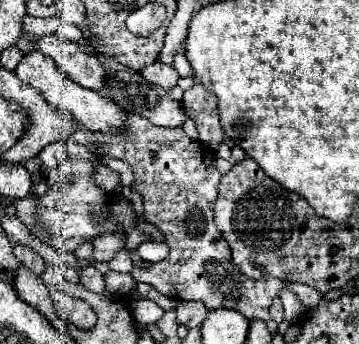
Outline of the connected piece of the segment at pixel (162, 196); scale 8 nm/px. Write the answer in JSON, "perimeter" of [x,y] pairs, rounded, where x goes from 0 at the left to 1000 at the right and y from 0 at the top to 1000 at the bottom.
{"perimeter":[[[359,331],[348,343],[343,372],[326,390],[287,390],[287,384],[253,384],[253,390],[259,390],[259,419],[276,436],[276,453],[298,448],[309,459],[331,459],[331,465],[348,465],[354,477],[365,477],[370,506],[376,506],[365,552],[393,564],[404,640],[432,651],[454,674],[460,703],[471,715],[471,744],[460,756],[409,762],[415,773],[370,773],[365,802],[376,820],[409,820],[471,866],[565,872],[577,895],[593,895],[593,901],[599,895],[649,895],[649,901],[682,913],[694,930],[733,930],[733,936],[749,930],[749,895],[760,884],[760,866],[772,866],[788,837],[805,837],[811,849],[822,849],[822,860],[850,884],[850,895],[883,890],[883,878],[894,872],[894,855],[855,826],[794,820],[794,814],[749,808],[749,802],[727,808],[727,814],[699,814],[699,808],[682,808],[660,785],[660,773],[649,773],[643,727],[593,645],[593,587],[604,576],[604,541],[610,541],[610,517],[616,517],[616,500],[604,500],[599,477],[593,477],[599,442],[582,442],[582,430],[560,424],[560,413],[521,401],[521,390],[510,384],[504,366],[499,372],[443,372],[382,331]]]}

